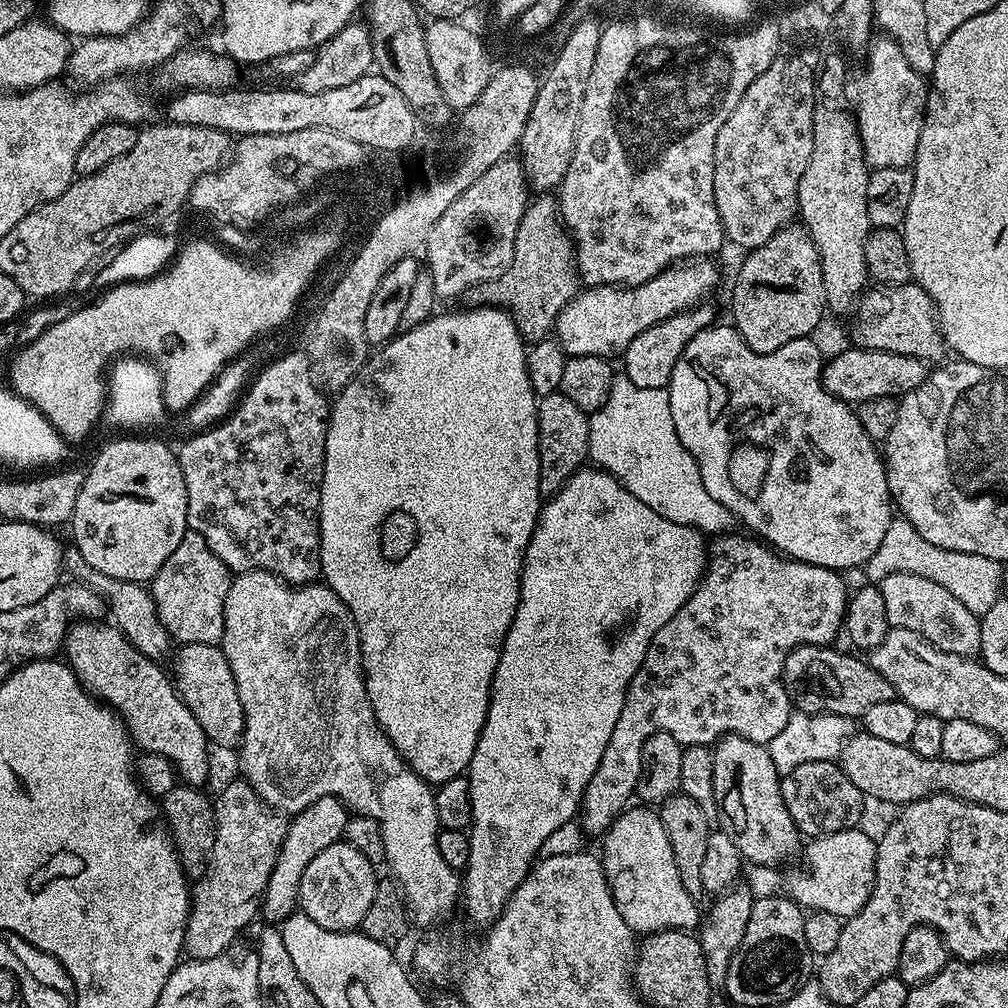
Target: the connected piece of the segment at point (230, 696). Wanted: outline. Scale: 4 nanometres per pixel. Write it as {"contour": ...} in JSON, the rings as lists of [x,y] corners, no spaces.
{"contour":[[[182,644],[175,649],[176,672],[174,683],[177,692],[184,700],[184,705],[198,718],[198,726],[208,735],[211,743],[236,748],[244,738],[244,707],[242,698],[238,698],[238,686],[234,682],[234,670],[230,670],[230,662],[226,658],[223,647],[215,644]]]}

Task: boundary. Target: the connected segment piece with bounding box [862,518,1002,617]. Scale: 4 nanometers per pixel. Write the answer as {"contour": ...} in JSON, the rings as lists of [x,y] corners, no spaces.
{"contour":[[[903,518],[892,520],[881,545],[862,567],[864,577],[869,583],[878,584],[882,578],[894,573],[910,573],[912,576],[924,577],[936,582],[938,586],[945,587],[954,598],[958,598],[965,608],[978,617],[988,613],[990,607],[996,604],[1002,594],[1000,592],[1002,566],[999,561],[934,546]]]}

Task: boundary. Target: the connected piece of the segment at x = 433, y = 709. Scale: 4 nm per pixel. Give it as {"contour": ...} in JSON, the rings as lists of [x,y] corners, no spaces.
{"contour":[[[468,306],[465,312],[444,312],[433,314],[425,324],[417,328],[401,331],[392,337],[387,344],[377,347],[369,355],[368,360],[360,368],[359,374],[349,382],[345,388],[340,389],[338,395],[331,401],[330,415],[328,417],[328,433],[326,434],[326,454],[324,455],[324,473],[320,483],[320,574],[323,583],[327,584],[334,594],[350,610],[354,622],[360,631],[360,653],[364,663],[364,685],[370,698],[370,706],[376,715],[376,722],[384,729],[388,741],[396,747],[398,754],[407,762],[408,766],[433,786],[450,782],[450,778],[458,778],[467,773],[470,762],[474,758],[474,750],[478,746],[480,731],[488,713],[488,699],[492,693],[492,679],[500,661],[500,651],[504,645],[506,634],[510,630],[510,622],[514,622],[516,607],[520,601],[520,571],[524,568],[524,555],[526,546],[536,529],[540,517],[542,497],[540,494],[540,459],[538,458],[538,410],[536,409],[538,397],[530,386],[530,378],[526,370],[526,341],[520,336],[511,315],[503,308],[490,308],[487,306]]]}

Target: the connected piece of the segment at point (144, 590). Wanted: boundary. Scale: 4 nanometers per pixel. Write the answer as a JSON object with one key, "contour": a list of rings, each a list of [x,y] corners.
{"contour":[[[74,544],[65,547],[64,565],[65,571],[68,574],[71,573],[73,579],[86,584],[101,594],[101,597],[107,602],[109,613],[112,612],[113,623],[140,653],[146,654],[152,659],[160,660],[168,650],[171,651],[171,636],[158,618],[151,591],[147,587],[141,584],[127,583],[124,580],[112,579],[109,575],[94,570]]]}

